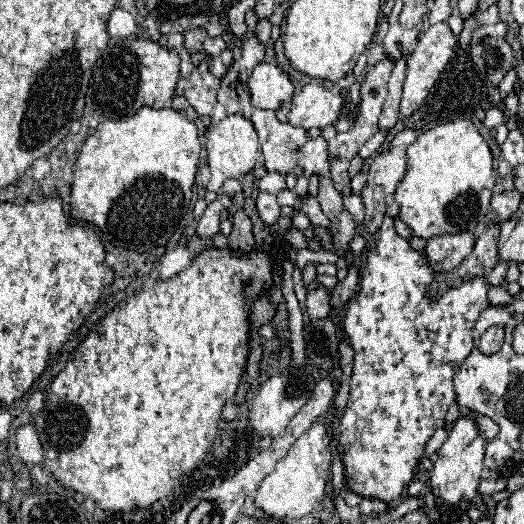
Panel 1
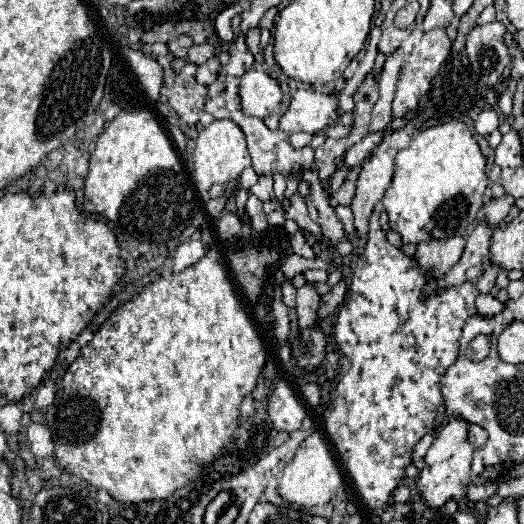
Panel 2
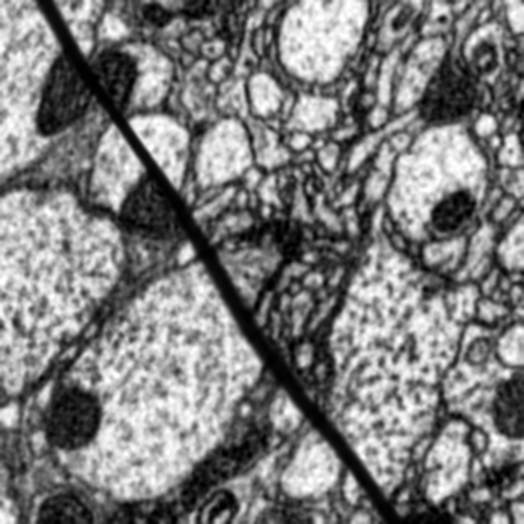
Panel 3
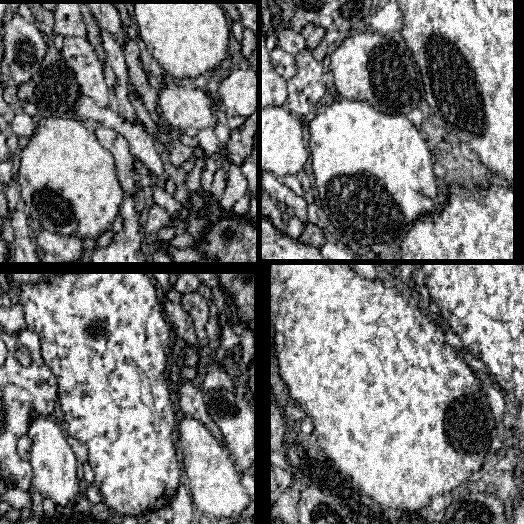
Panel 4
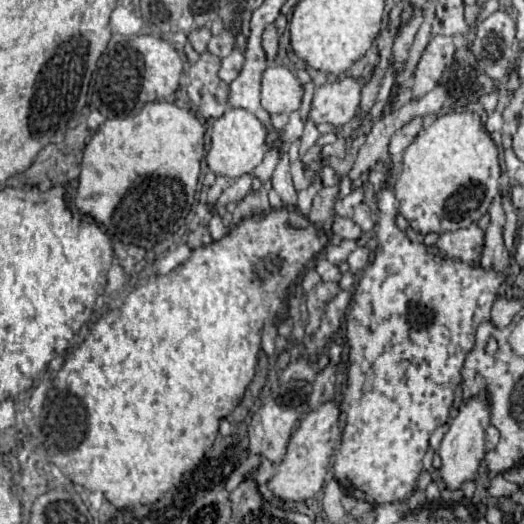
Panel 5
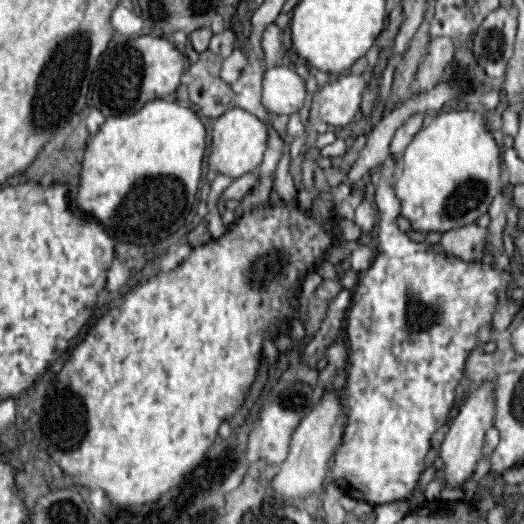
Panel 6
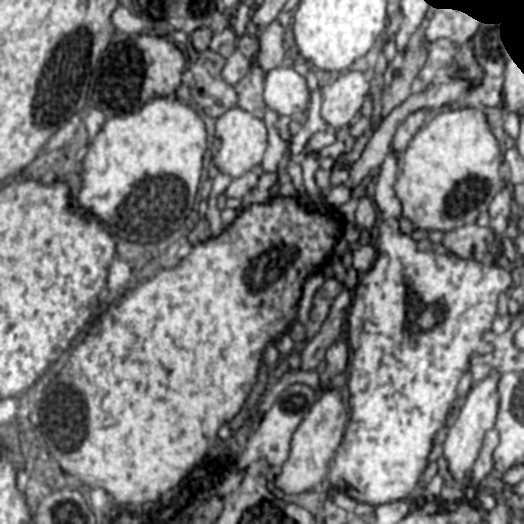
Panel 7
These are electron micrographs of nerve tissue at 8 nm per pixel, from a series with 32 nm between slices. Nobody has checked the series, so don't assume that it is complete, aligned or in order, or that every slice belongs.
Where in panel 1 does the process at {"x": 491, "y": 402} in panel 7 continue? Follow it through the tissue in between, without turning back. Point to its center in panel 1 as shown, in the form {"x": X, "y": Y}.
{"x": 456, "y": 476}

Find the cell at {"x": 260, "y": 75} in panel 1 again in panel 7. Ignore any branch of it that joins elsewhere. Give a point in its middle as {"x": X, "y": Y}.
{"x": 286, "y": 91}

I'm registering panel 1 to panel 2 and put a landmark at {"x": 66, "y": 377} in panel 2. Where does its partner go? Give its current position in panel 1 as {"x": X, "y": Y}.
{"x": 56, "y": 382}

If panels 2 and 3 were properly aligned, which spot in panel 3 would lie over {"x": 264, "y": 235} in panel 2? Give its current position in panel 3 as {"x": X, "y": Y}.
{"x": 264, "y": 237}

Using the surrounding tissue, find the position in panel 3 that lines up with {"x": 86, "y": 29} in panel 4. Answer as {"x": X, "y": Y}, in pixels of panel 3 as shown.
{"x": 421, "y": 32}

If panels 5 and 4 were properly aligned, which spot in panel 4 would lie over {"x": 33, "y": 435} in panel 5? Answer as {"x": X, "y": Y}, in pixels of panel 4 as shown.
{"x": 499, "y": 437}

